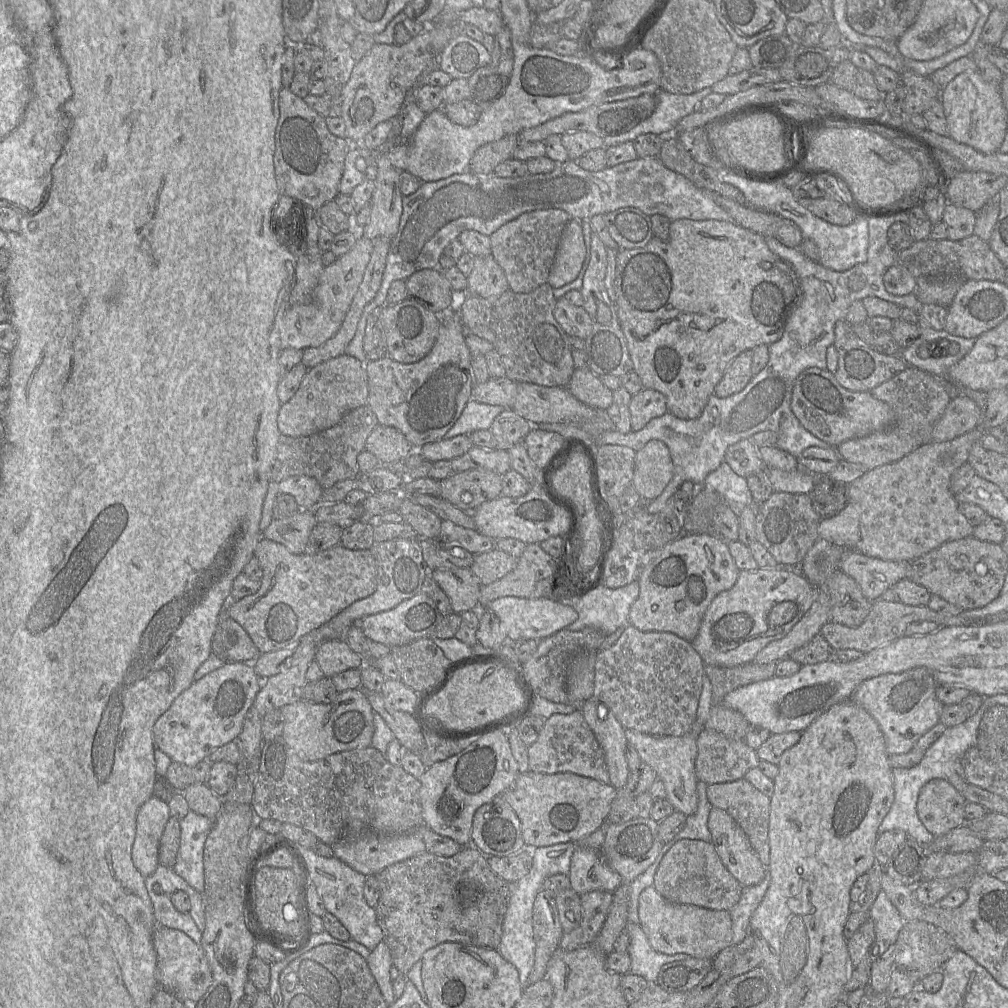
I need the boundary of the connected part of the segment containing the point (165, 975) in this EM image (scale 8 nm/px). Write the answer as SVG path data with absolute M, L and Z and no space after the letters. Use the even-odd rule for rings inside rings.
M163 926L155 929L153 945L157 955L159 986L172 992L187 1007L195 1005L212 983L212 970L201 945L182 931Z

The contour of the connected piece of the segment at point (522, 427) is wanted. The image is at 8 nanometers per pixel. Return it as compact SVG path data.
M504 408L495 417L490 431L496 439L496 447L508 450L522 442L532 427L533 425L528 420L518 415L512 408Z

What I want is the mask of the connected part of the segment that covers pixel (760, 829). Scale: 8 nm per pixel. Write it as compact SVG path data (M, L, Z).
M744 777L732 782L709 784L707 798L713 807L726 811L743 829L762 864L770 864L769 820L771 798Z

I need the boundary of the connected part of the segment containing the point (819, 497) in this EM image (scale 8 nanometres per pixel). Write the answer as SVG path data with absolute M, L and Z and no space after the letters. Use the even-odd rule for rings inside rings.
M828 475L819 476L808 495L821 519L836 516L851 502L849 484L833 480Z

